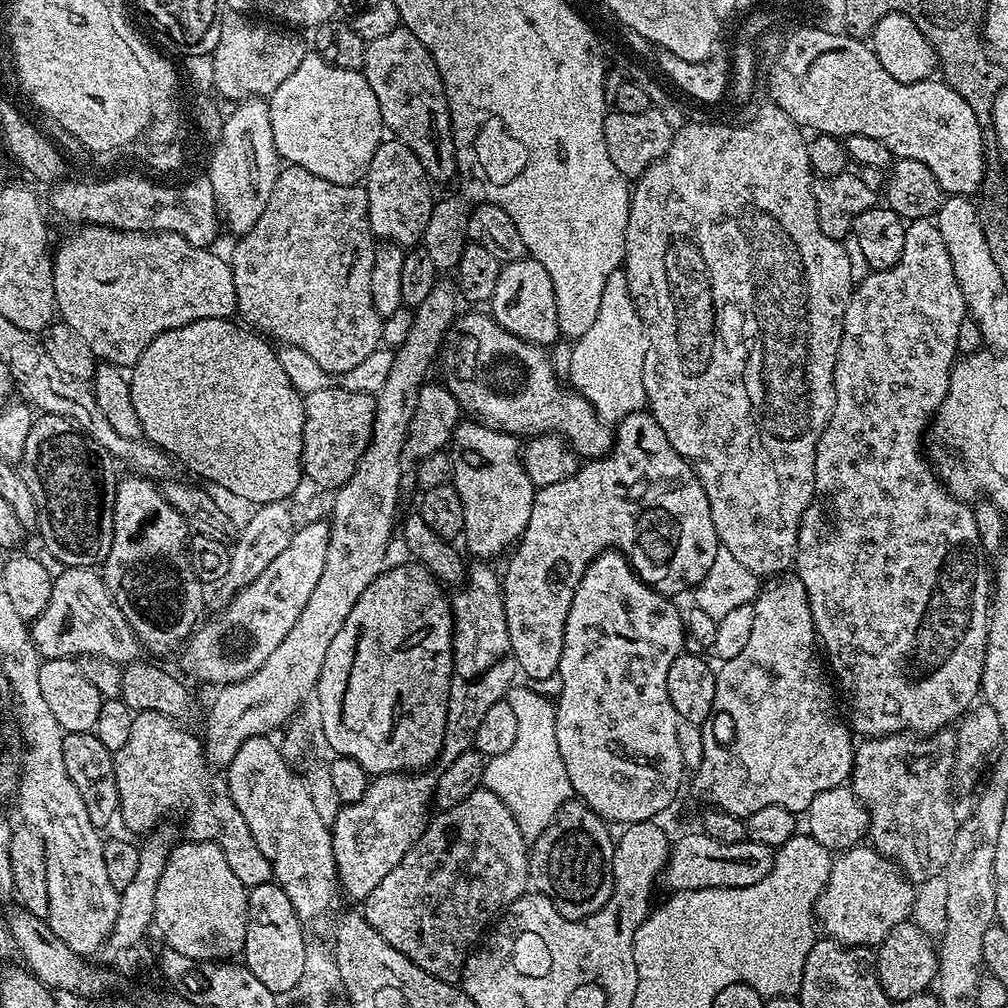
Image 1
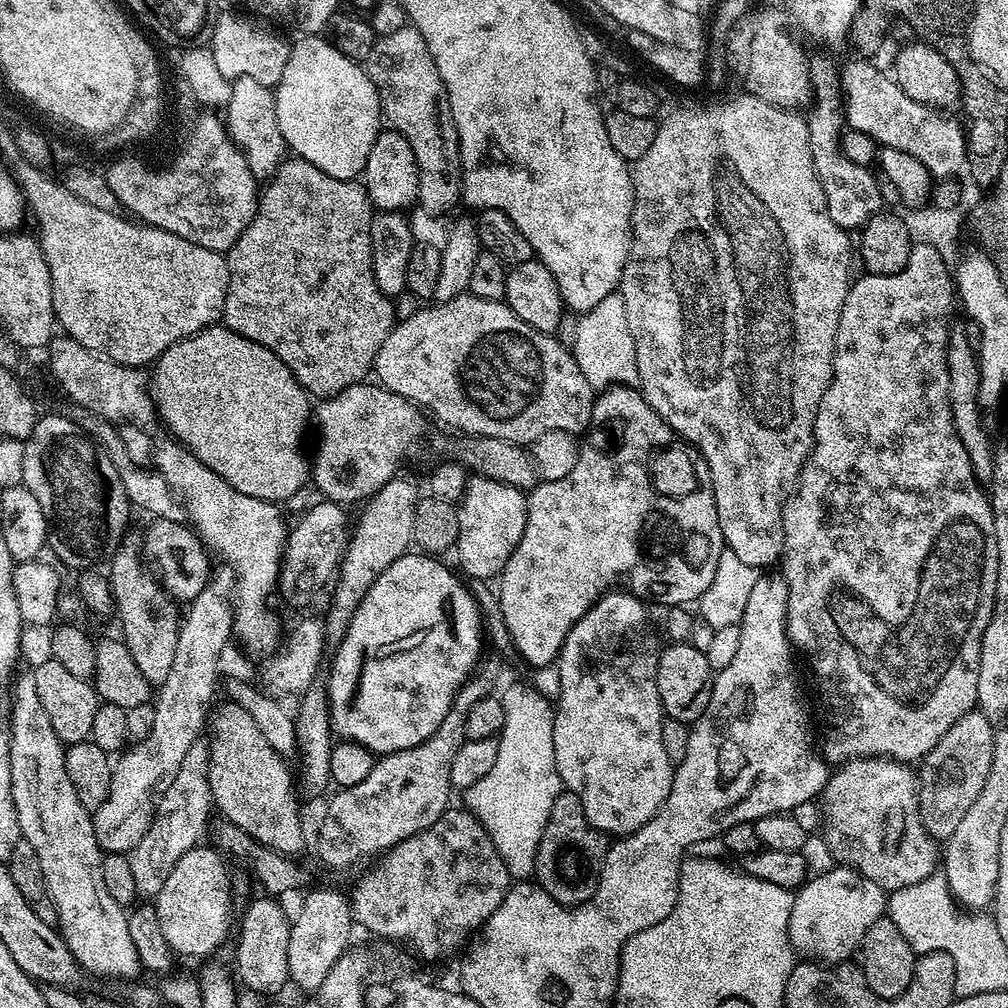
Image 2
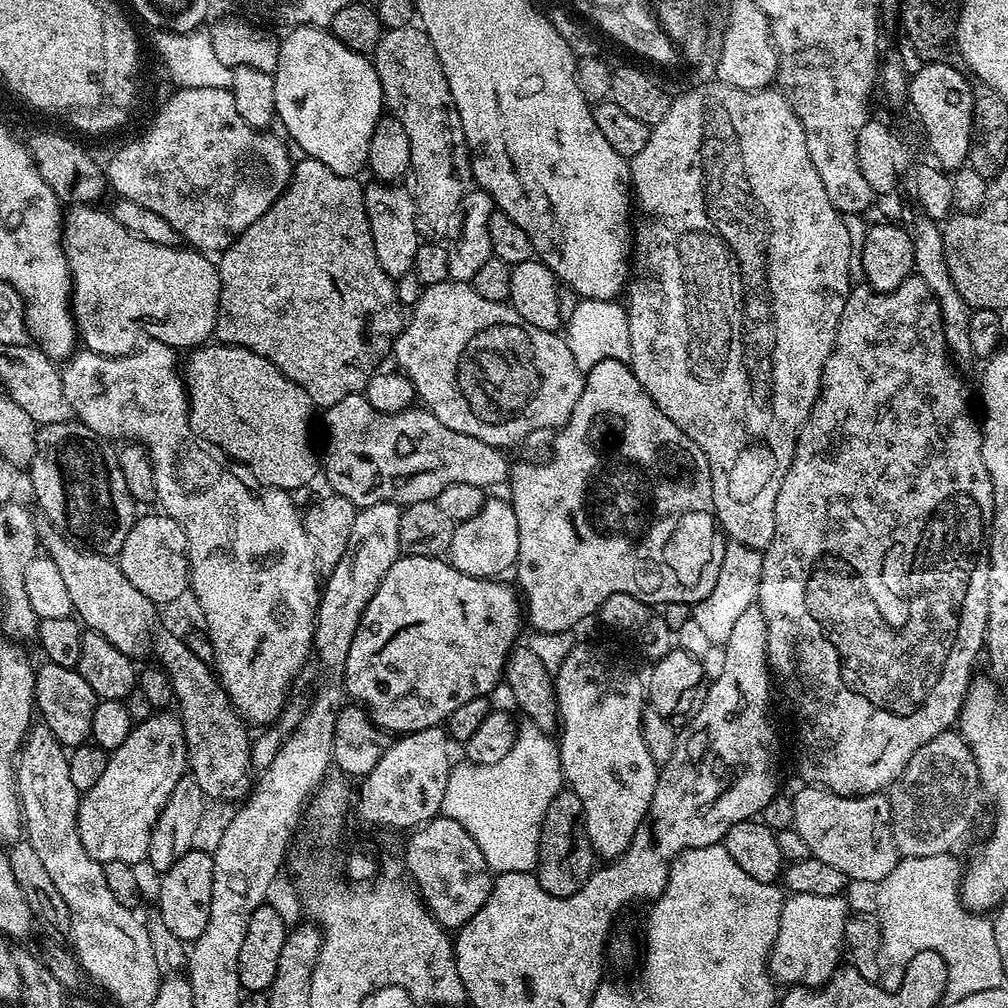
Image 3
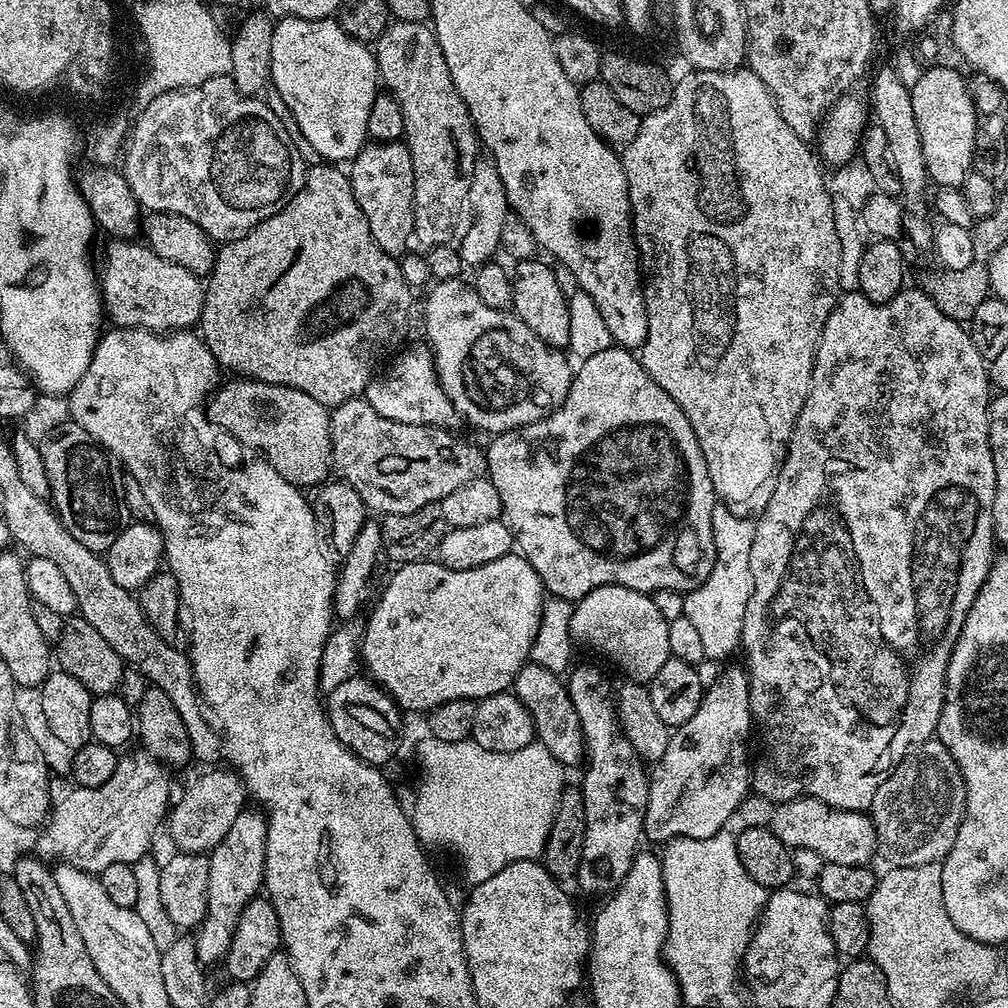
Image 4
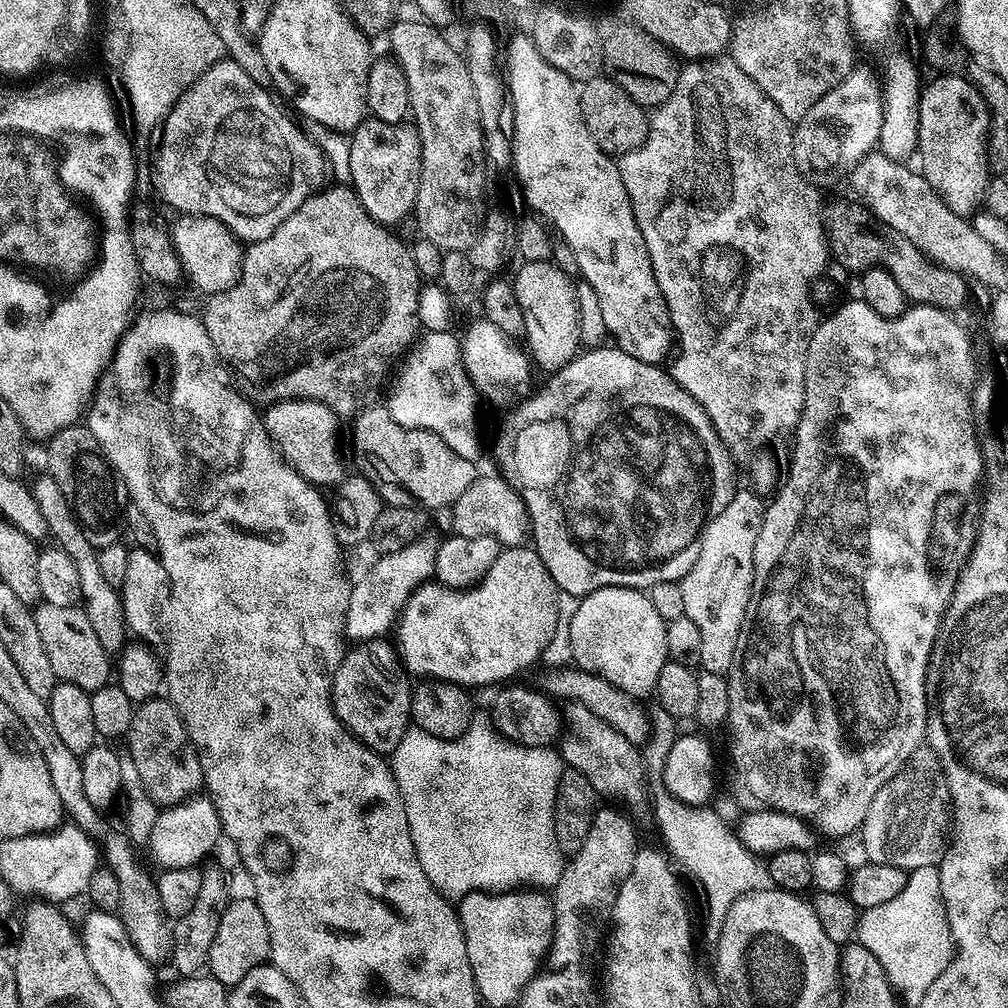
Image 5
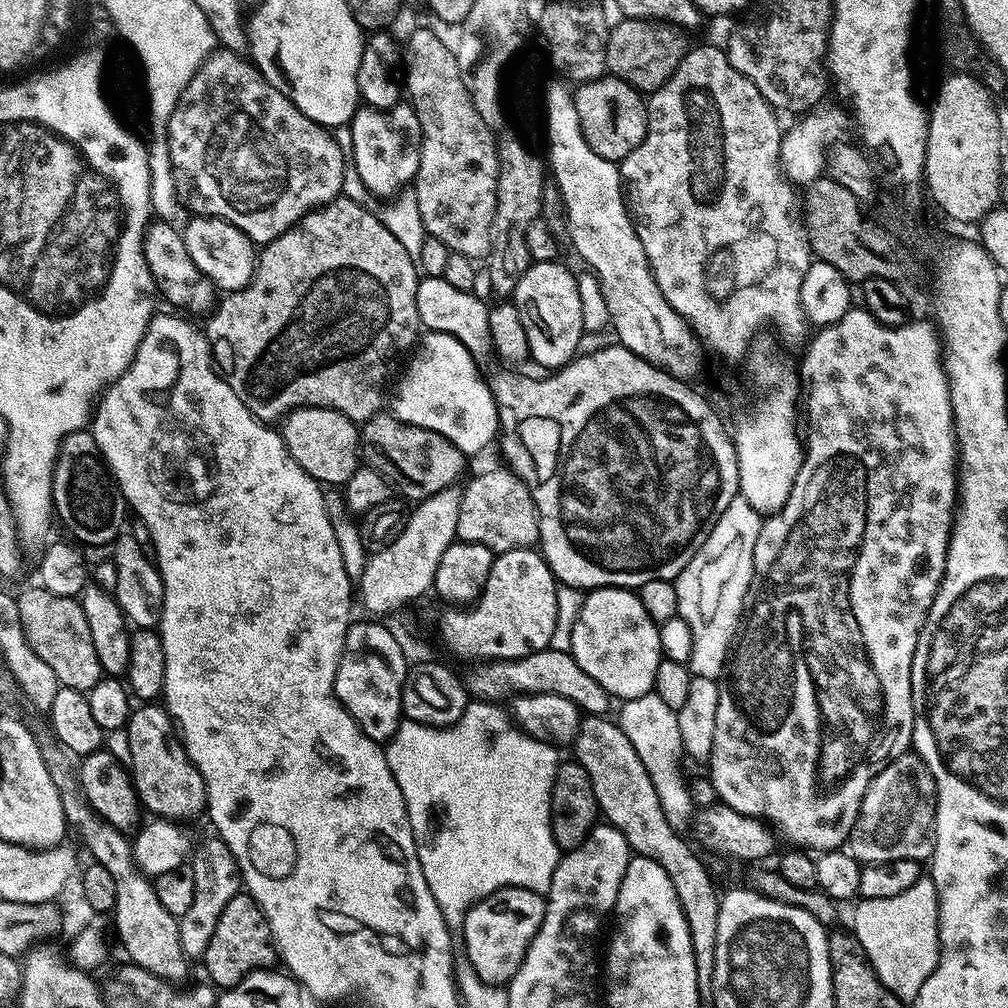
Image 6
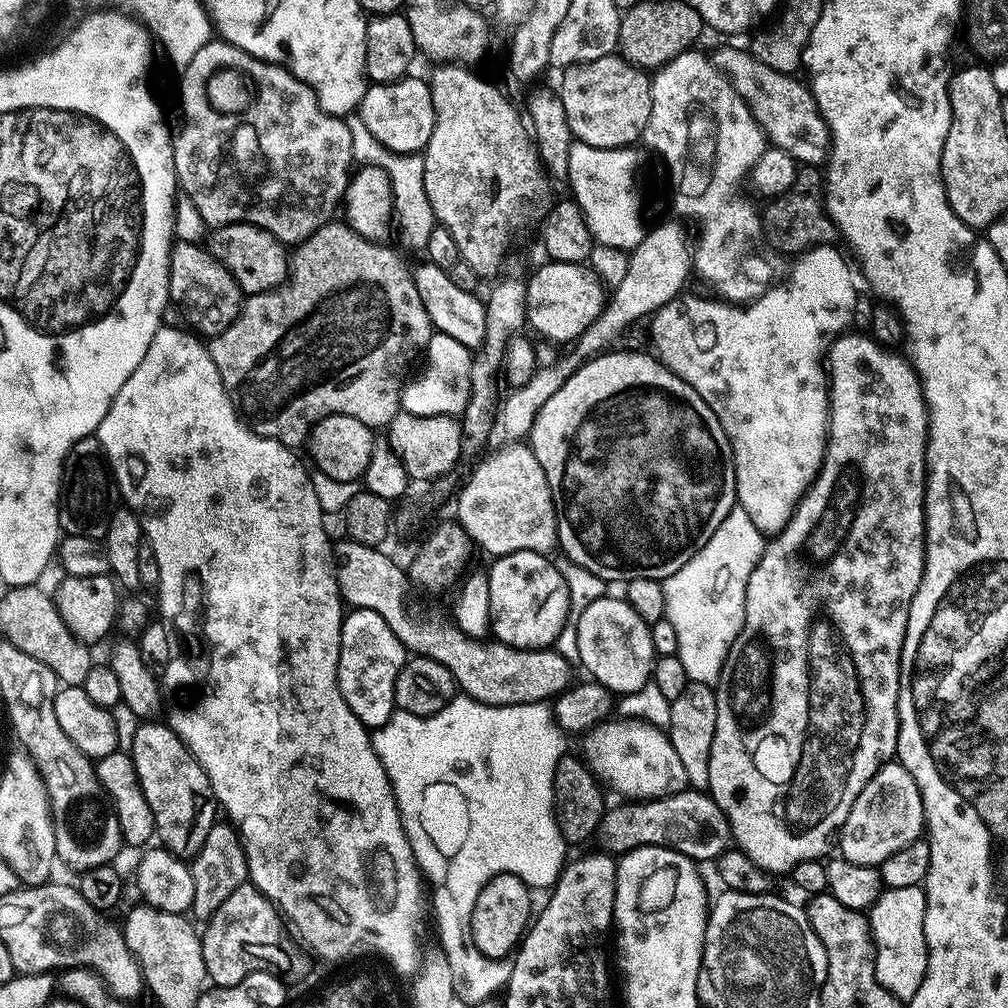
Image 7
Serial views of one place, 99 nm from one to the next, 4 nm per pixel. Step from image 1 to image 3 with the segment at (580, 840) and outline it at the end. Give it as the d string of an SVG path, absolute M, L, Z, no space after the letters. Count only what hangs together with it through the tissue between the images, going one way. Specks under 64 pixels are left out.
M562 790L552 801L544 815L544 823L540 826L540 841L538 842L538 858L534 875L536 881L555 896L573 896L578 894L587 885L588 879L592 877L593 865L576 864L576 832L581 831L582 802L578 794L570 790Z

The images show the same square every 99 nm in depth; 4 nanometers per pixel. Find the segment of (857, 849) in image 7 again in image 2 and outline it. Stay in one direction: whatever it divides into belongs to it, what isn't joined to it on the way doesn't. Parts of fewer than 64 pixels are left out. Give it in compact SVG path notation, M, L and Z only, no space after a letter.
M973 710L962 714L946 734L930 750L918 768L918 787L916 797L920 803L920 821L937 842L943 842L954 834L958 822L974 806L974 798L982 794L982 786L986 786L986 774L990 774L990 762L994 750L994 738L990 722L980 711Z

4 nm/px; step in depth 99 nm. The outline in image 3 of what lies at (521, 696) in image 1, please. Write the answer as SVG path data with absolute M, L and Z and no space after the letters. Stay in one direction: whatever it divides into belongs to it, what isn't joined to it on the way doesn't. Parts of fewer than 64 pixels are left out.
M524 722L517 727L514 746L502 762L461 762L453 767L442 812L466 826L493 873L532 872L538 858L544 815L565 784L557 741L538 726Z

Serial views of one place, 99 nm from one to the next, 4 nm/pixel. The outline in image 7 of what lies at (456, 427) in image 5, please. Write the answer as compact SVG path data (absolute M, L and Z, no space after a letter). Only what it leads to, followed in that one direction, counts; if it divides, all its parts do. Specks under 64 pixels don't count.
M436 332L430 343L424 350L424 359L426 358L422 370L418 376L412 380L409 379L400 395L401 409L405 412L418 414L422 417L432 416L460 416L463 415L465 408L469 404L469 396L472 393L470 384L470 370L472 369L472 352L460 342L454 340L449 335Z

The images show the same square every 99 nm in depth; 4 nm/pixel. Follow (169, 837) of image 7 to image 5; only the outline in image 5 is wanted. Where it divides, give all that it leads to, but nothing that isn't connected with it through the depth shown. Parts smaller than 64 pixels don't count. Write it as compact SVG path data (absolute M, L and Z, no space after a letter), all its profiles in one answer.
M153 698L144 703L137 703L132 713L126 743L126 752L133 756L135 768L139 771L146 793L155 804L178 804L201 791L204 775L200 759L171 700Z

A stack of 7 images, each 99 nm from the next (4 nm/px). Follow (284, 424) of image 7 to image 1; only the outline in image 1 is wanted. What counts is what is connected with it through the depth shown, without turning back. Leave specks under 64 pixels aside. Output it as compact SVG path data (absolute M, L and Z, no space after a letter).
M288 164L281 167L278 174L278 182L274 182L274 190L270 193L270 202L266 202L266 210L262 210L262 218L250 226L246 235L239 237L232 248L230 263L234 274L234 294L236 295L236 312L239 319L247 327L271 338L273 341L281 340L284 346L296 346L305 354L310 354L318 366L322 366L324 372L339 374L354 370L358 362L370 358L370 354L381 347L380 326L382 317L378 310L374 310L374 302L370 298L370 270L374 270L374 250L377 241L372 234L370 218L368 217L368 190L363 183L339 184L338 182L326 182L326 178L318 178L318 174L310 174L297 164Z

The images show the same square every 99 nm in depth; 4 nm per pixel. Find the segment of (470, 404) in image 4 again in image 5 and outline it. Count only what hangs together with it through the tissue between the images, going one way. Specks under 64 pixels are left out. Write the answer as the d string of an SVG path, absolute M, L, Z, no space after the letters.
M477 318L459 337L459 357L464 373L476 389L481 401L489 400L496 408L508 410L529 395L532 384L533 361L523 347L520 348L513 337L506 335L494 322Z

